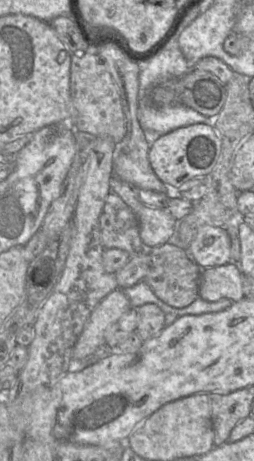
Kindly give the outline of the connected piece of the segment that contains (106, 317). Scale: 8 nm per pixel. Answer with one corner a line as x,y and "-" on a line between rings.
117,288
105,296
87,320
73,348
72,358
85,359
105,345
106,329
130,308
130,302
122,289

